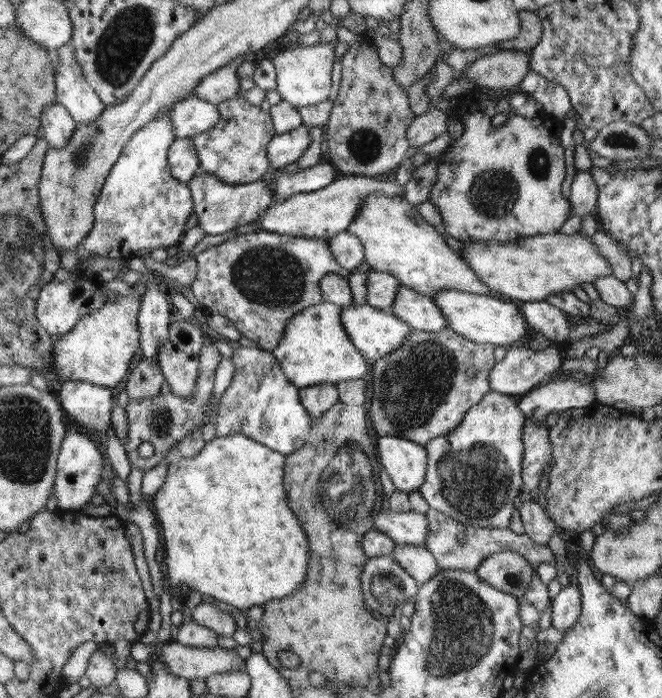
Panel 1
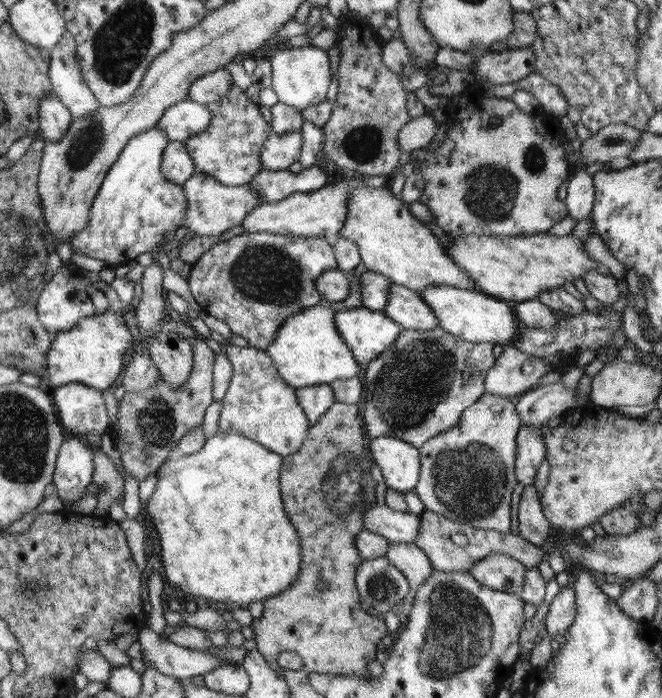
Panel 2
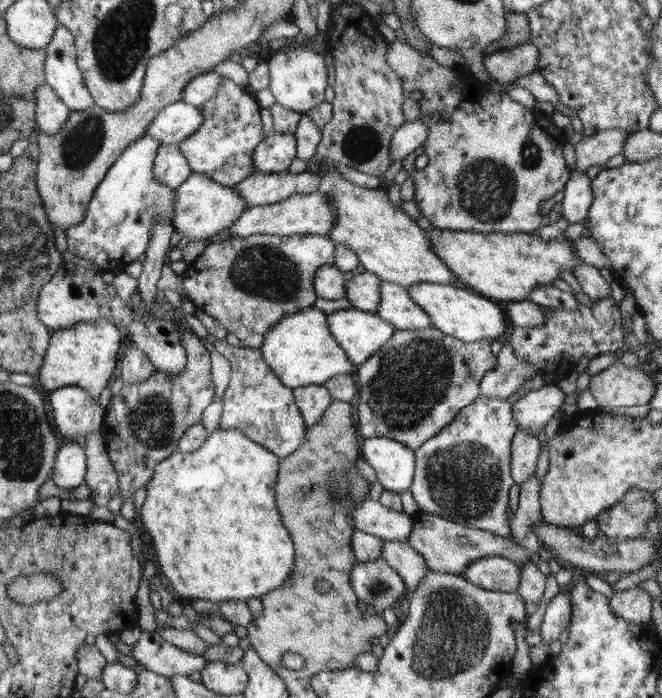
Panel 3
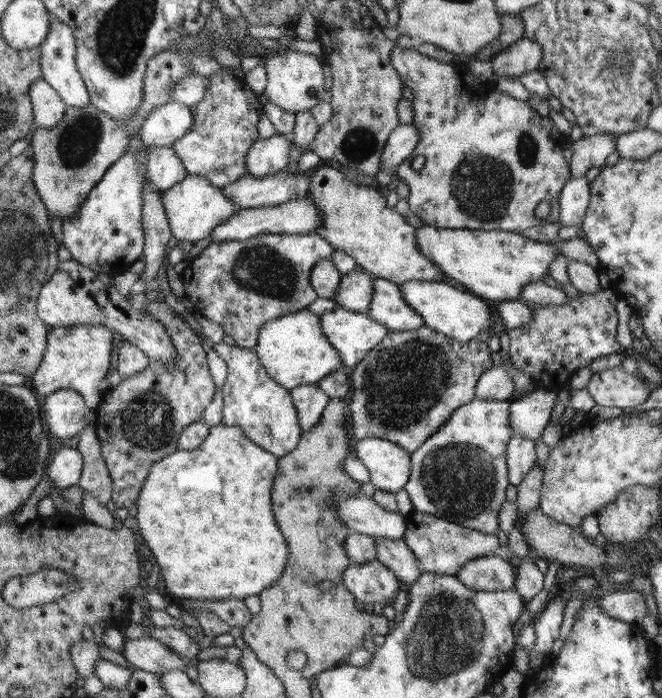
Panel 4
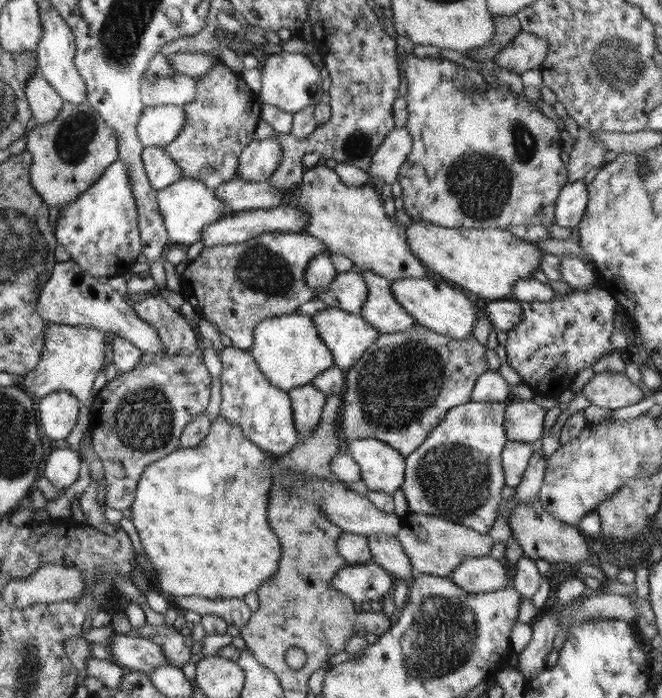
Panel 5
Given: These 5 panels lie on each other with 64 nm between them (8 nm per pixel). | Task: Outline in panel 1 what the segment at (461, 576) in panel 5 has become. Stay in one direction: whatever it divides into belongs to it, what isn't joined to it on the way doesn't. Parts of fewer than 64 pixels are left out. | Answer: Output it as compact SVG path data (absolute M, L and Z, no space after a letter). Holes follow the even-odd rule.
M508 549L488 555L476 572L490 586L520 598L530 588L535 567L524 555Z

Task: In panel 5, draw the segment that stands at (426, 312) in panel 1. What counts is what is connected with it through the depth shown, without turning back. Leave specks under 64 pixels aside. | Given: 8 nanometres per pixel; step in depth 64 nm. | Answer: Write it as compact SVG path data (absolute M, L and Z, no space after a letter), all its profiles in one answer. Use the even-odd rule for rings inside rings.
M363 269L361 273L368 287L368 298L360 315L372 327L376 327L380 333L397 333L417 325L416 318L396 301L387 278Z

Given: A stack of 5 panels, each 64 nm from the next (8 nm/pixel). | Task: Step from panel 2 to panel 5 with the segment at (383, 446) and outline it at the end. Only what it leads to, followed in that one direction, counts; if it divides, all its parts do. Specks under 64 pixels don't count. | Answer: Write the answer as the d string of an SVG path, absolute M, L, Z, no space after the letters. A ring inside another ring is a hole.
M376 438L347 439L346 443L347 452L350 452L360 466L360 480L366 483L368 490L392 494L400 489L404 482L404 472L406 470L406 457L400 454L400 451Z

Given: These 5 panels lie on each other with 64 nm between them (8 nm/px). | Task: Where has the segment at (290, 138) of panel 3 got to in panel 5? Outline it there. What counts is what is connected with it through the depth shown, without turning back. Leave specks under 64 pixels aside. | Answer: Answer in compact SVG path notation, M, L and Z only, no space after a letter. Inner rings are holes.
M276 137L254 140L240 154L238 174L244 180L262 182L270 179L283 160L283 149Z

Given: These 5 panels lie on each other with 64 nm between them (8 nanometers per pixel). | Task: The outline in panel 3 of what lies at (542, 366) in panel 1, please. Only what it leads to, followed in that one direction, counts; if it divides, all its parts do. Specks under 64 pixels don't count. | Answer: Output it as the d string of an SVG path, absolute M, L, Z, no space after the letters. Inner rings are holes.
M508 337L504 338L497 356L497 365L488 370L480 382L480 395L507 399L510 394L519 392L522 386L536 374L536 367L523 362L515 354Z

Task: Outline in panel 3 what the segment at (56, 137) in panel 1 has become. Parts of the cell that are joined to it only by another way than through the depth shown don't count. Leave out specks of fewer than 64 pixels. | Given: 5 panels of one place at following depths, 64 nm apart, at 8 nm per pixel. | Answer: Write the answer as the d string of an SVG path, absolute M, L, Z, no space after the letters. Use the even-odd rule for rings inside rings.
M43 84L36 90L35 98L37 128L48 136L58 134L62 126L66 125L71 111L60 101L48 84Z

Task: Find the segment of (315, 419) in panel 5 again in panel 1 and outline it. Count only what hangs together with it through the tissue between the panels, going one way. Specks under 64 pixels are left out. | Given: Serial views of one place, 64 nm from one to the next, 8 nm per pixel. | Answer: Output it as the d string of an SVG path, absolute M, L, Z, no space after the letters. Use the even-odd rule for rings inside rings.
M320 383L299 388L300 402L312 420L320 418L339 401L336 385Z

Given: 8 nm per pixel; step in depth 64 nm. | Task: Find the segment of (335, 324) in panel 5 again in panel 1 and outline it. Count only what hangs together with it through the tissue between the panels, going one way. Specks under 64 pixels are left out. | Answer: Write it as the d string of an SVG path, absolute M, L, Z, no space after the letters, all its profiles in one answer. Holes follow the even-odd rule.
M368 303L343 307L340 319L342 319L342 325L344 325L348 337L352 339L352 343L371 363L388 357L388 354L394 352L396 348L400 348L404 344L404 338L408 338L413 330L408 323L401 321L389 309L377 309Z

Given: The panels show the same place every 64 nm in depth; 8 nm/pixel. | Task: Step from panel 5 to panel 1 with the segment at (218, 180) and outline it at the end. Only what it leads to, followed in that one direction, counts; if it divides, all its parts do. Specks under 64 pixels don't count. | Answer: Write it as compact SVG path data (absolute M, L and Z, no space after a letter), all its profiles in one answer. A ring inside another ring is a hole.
M244 91L237 98L216 104L221 118L214 129L191 137L199 155L200 166L206 173L216 175L225 183L245 185L264 177L270 169L267 149L275 135L271 115L260 106L252 106L243 98Z

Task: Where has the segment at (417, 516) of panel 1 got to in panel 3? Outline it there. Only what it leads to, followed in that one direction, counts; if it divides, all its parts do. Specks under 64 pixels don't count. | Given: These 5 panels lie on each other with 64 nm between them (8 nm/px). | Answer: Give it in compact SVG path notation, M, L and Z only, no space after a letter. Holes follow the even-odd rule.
M364 498L364 502L352 510L352 524L356 525L356 529L383 540L408 541L412 534L412 522L412 515L389 509L370 498Z

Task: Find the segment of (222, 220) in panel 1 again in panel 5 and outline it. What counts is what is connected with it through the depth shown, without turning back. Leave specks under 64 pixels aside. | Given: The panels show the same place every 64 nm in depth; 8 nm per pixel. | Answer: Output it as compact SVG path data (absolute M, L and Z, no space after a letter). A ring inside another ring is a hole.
M190 177L182 178L162 190L156 190L156 201L158 201L160 214L164 218L164 225L167 227L168 242L172 242L172 245L192 245L198 242L202 238L202 231L230 214L226 203L216 197L214 189L206 187L204 182L198 179Z

